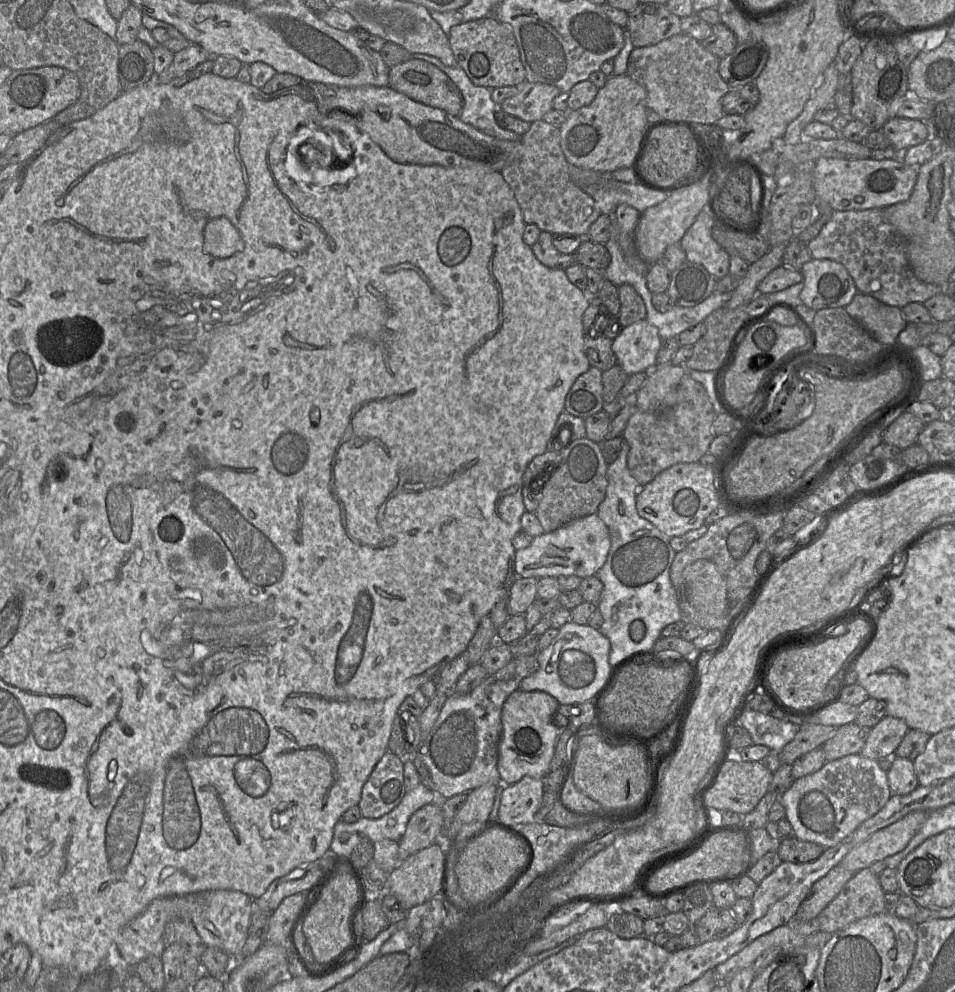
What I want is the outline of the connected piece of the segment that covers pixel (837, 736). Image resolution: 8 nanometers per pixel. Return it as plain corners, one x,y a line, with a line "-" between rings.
855,722
838,727
836,733
822,746
826,761
860,754
870,735
871,728

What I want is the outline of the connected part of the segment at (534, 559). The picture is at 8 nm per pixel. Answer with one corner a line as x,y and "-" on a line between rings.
594,513
534,537
528,547
516,550
514,567
522,578
576,575
584,579
595,575
604,565
610,546
609,530

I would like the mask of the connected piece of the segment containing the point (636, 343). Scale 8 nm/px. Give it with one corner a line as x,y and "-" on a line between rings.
644,319
624,327
621,333
613,339
612,351
617,358
616,365
619,365
627,375
633,375
655,365
660,345
661,337
658,329

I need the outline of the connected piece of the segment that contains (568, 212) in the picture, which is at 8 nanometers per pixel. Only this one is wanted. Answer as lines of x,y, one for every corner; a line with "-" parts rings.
543,120
530,124
529,130
519,137
510,157
510,163
500,172
515,194
526,224
536,224
551,234
574,234
587,237
590,225
602,214
594,199
578,187
570,177
560,144
560,129

